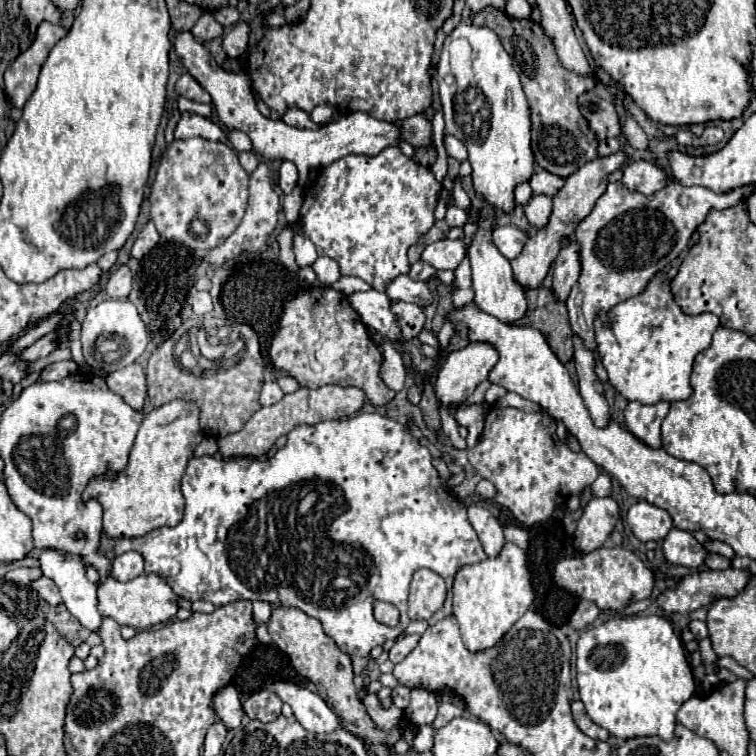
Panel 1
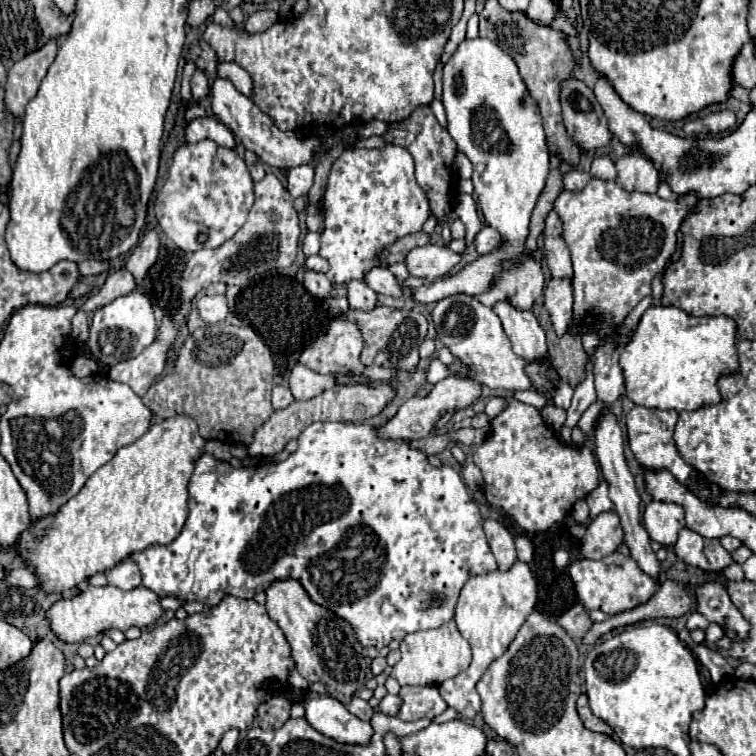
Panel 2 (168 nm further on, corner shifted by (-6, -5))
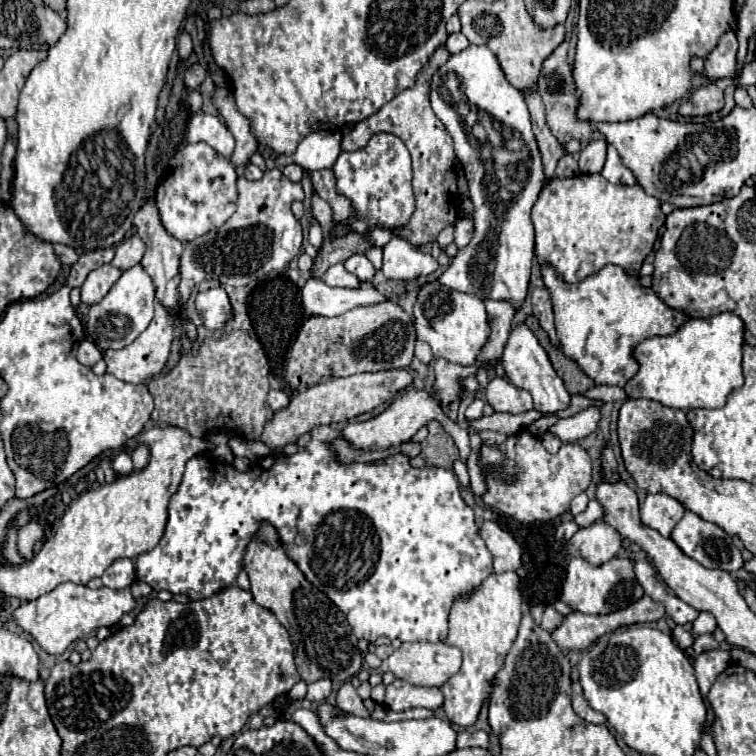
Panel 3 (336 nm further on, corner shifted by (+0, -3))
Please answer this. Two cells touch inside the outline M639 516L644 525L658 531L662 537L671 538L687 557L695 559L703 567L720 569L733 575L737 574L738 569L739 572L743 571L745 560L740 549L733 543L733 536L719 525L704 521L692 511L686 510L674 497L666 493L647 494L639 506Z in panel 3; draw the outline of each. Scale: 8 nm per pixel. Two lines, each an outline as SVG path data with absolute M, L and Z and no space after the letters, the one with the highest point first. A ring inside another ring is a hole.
M666 493L647 494L639 506L639 516L644 525L671 538L672 529L682 519L686 509L674 497Z
M686 510L684 516L674 529L672 529L671 539L678 545L679 549L682 549L687 557L695 559L708 569L720 569L722 571L729 572L736 575L743 571L743 566L745 565L745 560L742 558L742 552L733 543L733 536L726 533L722 527L711 523L710 521L704 521L698 515L692 513L692 511Z

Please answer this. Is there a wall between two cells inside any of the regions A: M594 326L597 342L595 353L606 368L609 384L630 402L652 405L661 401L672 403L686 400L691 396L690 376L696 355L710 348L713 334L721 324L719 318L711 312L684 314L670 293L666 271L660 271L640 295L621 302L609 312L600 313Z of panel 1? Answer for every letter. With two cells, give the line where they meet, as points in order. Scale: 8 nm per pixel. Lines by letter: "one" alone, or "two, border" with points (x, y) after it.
A: one

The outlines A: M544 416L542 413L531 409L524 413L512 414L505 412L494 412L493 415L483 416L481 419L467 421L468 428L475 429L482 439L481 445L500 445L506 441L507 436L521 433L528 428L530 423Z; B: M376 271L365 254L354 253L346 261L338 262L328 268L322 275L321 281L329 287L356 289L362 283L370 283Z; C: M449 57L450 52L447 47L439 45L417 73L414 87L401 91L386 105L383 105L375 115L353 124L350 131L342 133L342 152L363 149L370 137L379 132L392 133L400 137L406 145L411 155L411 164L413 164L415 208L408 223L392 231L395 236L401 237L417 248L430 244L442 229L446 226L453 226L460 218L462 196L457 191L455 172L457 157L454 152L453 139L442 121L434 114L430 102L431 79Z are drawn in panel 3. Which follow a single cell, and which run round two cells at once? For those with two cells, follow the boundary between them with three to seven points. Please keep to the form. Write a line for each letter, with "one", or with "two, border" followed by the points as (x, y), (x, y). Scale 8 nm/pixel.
A: two, border (479, 432), (483, 429), (490, 429), (503, 433), (506, 436)
B: two, border (343, 262), (343, 266), (361, 283)
C: one

